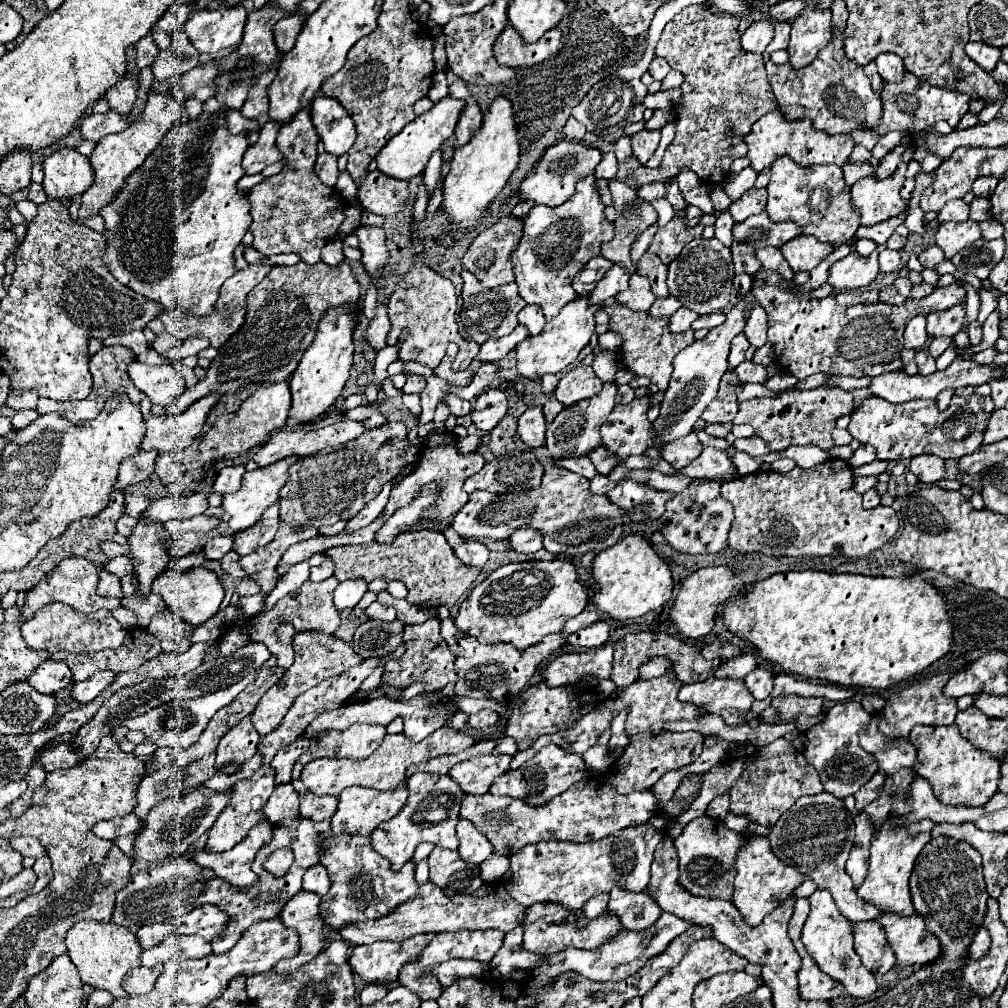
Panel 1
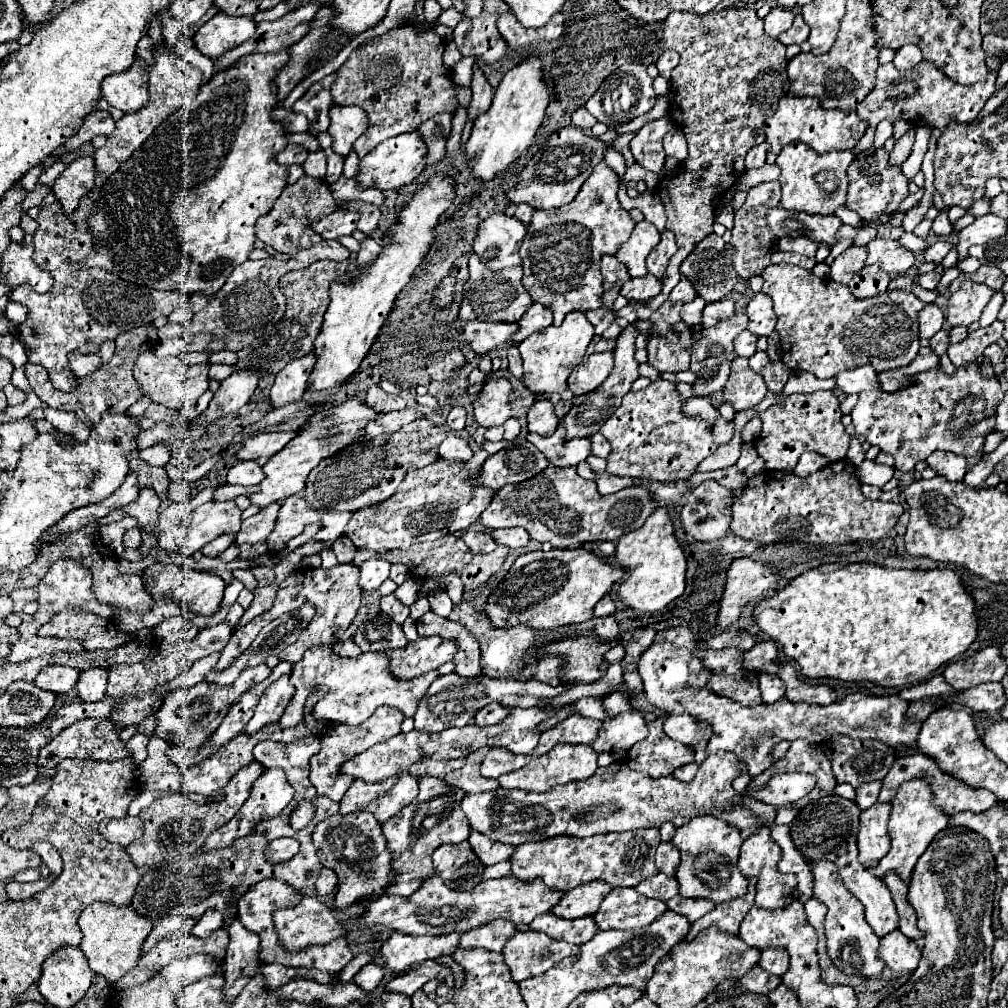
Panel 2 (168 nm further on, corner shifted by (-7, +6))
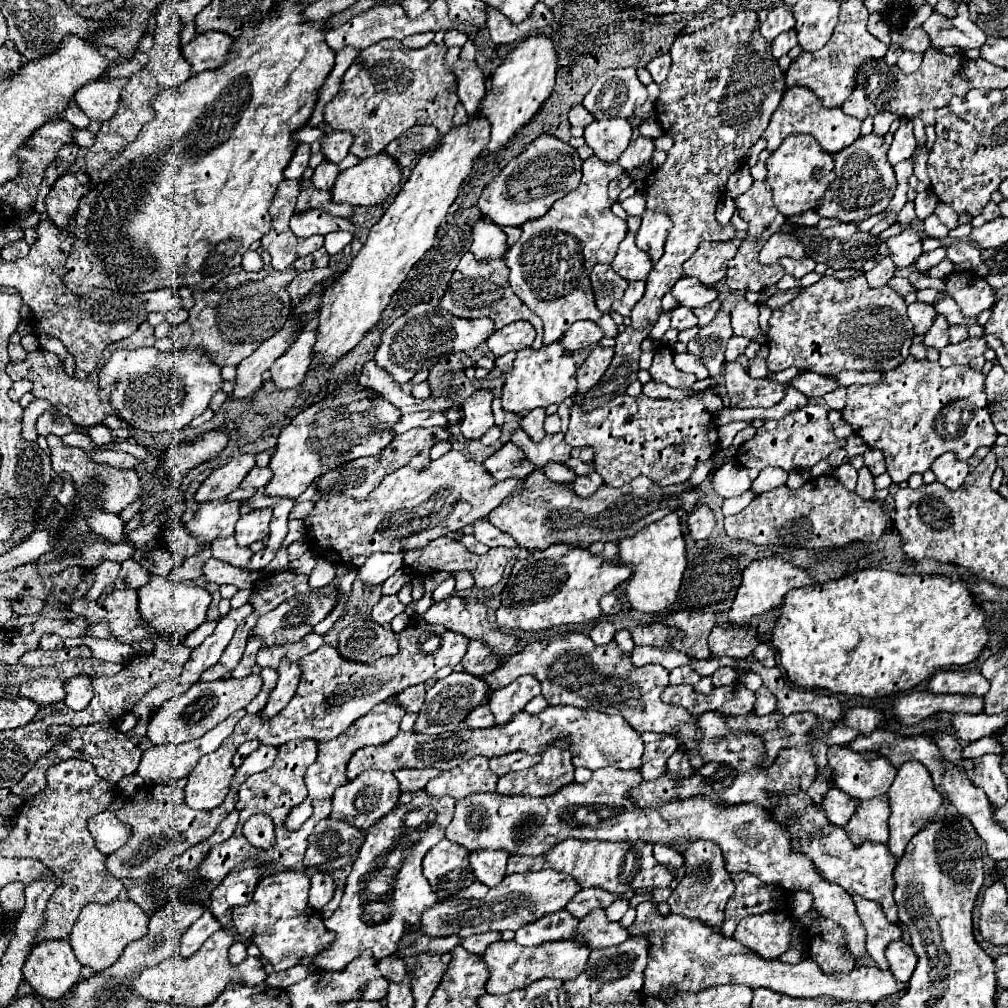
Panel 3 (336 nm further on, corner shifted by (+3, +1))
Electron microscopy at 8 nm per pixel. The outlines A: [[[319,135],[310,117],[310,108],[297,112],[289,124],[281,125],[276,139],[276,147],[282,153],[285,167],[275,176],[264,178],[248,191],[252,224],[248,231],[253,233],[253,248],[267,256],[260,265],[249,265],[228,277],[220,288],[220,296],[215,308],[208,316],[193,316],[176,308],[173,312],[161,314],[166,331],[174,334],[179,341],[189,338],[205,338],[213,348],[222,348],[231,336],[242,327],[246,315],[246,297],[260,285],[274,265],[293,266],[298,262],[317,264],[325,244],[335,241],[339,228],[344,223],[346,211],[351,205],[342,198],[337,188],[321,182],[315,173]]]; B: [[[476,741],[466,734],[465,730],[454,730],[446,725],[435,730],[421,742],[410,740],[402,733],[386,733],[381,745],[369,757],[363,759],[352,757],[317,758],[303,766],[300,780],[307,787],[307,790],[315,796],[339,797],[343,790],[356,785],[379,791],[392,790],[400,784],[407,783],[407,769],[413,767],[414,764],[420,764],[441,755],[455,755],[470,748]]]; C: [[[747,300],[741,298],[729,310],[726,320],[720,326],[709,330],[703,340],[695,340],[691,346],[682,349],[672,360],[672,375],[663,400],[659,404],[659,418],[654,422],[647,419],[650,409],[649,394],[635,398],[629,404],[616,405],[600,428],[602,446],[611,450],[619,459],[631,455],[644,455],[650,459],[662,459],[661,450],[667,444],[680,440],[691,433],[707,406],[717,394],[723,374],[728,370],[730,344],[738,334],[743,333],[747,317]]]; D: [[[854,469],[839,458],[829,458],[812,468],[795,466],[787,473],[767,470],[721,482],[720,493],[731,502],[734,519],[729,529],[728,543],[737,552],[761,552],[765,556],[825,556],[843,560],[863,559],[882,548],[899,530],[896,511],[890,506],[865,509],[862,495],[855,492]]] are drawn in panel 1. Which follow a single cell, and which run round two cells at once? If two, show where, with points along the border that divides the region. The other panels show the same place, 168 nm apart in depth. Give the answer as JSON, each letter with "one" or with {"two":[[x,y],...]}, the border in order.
{"A":{"two":[[267,257],[278,253],[292,252],[300,259]]},"B":"one","C":{"two":[[651,422],[649,434],[652,437],[652,443],[643,452],[644,454]]},"D":"one"}

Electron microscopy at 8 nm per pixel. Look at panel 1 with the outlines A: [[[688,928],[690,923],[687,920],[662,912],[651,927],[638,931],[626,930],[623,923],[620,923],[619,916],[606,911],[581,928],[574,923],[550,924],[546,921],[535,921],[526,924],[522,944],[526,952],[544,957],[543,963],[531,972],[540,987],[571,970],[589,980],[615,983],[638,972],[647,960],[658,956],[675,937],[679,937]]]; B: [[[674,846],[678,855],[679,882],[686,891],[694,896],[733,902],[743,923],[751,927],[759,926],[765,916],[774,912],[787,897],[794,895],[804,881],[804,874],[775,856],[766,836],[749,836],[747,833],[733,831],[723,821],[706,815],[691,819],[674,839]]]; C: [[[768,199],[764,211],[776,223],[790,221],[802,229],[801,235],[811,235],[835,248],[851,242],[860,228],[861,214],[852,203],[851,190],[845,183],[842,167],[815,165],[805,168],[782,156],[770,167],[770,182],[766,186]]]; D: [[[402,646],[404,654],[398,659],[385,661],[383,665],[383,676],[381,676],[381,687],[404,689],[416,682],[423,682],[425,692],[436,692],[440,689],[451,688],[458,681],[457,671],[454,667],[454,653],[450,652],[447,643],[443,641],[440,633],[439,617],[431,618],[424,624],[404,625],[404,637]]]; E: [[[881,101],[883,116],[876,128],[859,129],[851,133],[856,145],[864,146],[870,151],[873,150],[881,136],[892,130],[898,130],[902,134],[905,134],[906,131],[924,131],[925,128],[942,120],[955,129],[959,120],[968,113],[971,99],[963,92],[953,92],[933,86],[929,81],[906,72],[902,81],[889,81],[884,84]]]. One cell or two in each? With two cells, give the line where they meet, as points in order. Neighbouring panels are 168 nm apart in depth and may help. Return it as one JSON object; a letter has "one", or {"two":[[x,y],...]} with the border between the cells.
{"A":{"two":[[625,930],[623,929],[599,947],[590,949],[569,947],[544,957]]},"B":{"two":[[751,836],[734,859],[735,874],[730,900]]},"C":"one","D":"one","E":"one"}

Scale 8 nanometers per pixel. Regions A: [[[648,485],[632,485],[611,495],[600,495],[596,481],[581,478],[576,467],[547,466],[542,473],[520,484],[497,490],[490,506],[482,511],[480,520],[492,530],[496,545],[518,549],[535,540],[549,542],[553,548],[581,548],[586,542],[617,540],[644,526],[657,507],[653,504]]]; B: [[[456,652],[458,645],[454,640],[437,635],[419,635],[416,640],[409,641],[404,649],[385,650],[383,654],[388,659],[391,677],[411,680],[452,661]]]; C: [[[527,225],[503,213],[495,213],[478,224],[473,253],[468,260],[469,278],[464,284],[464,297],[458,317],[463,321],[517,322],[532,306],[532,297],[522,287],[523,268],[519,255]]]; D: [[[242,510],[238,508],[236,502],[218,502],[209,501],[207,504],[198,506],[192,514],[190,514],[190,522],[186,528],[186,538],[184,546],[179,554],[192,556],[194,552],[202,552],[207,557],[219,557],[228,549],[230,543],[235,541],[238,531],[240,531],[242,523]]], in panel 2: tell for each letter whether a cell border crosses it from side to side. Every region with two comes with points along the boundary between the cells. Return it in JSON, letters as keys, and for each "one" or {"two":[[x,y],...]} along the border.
{"A":{"two":[[492,530],[517,526],[521,527],[531,539]]},"B":"one","C":{"two":[[473,253],[487,267],[495,271],[513,265],[520,265]]},"D":{"two":[[234,537],[230,533],[218,535],[199,550]]}}

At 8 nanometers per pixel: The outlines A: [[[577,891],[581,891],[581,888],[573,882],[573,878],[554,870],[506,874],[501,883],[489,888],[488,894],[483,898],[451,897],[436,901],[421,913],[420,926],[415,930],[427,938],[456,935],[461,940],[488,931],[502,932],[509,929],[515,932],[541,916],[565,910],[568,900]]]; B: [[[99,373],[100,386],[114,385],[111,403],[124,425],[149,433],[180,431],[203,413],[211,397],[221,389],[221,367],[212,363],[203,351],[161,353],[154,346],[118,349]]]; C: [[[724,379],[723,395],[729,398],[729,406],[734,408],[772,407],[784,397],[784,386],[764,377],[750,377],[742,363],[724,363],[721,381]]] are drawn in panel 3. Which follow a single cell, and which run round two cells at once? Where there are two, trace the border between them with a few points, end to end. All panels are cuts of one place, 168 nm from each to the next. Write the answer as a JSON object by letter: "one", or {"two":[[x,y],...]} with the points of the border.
{"A":"one","B":"one","C":"one"}

